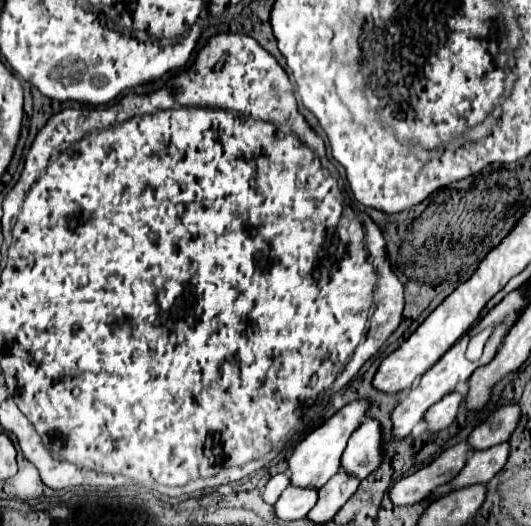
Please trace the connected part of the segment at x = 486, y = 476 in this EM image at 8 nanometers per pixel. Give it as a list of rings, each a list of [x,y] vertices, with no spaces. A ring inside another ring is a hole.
[[[502,442],[496,448],[488,448],[482,452],[472,452],[466,460],[466,466],[462,468],[462,472],[450,480],[450,484],[442,484],[440,488],[432,490],[428,496],[428,502],[436,502],[442,496],[454,492],[454,490],[462,490],[466,486],[472,484],[486,484],[494,472],[498,472],[502,468],[502,464],[506,464],[506,456],[508,456],[508,444]]]

